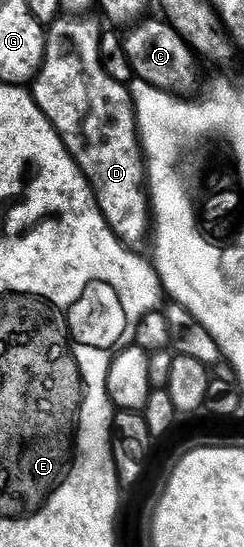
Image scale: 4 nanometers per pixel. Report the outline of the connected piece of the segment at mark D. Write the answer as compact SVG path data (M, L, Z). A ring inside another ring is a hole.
M46 35L45 64L31 85L39 110L55 126L67 150L83 170L93 193L97 196L97 209L124 244L141 246L151 232L151 205L147 191L147 165L137 131L137 109L133 107L130 89L111 76L104 68L100 56L80 47L66 47L63 38Z

